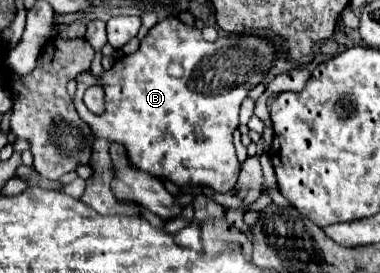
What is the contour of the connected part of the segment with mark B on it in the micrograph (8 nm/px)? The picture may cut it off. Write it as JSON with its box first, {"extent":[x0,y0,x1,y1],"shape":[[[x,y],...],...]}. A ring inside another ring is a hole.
{"extent":[74,16,274,216],"shape":[[[168,16],[168,18],[160,20],[154,28],[150,28],[150,32],[146,34],[146,38],[140,42],[140,48],[138,48],[136,54],[118,58],[118,60],[112,64],[112,68],[106,70],[106,72],[102,72],[100,76],[94,76],[90,70],[88,70],[88,72],[80,72],[80,74],[76,76],[74,108],[76,108],[78,116],[82,116],[82,120],[86,120],[86,124],[90,124],[90,130],[94,132],[92,160],[90,160],[90,168],[92,168],[94,174],[92,174],[92,178],[86,180],[86,190],[84,190],[84,194],[82,194],[80,200],[82,200],[86,206],[94,208],[94,210],[96,210],[98,214],[102,214],[102,216],[106,216],[106,214],[142,216],[140,206],[138,206],[136,202],[118,202],[116,196],[114,196],[112,190],[110,190],[110,180],[114,178],[114,166],[112,166],[108,148],[110,148],[110,144],[114,144],[114,142],[116,142],[116,144],[124,144],[126,156],[132,160],[132,166],[134,166],[134,168],[144,170],[144,172],[148,172],[150,176],[154,176],[154,178],[158,178],[158,180],[170,180],[170,182],[174,182],[176,186],[210,186],[214,192],[228,192],[230,188],[234,188],[234,184],[236,184],[236,180],[238,180],[238,172],[240,172],[240,164],[238,164],[238,160],[236,160],[236,150],[234,150],[234,142],[232,142],[232,132],[238,128],[238,110],[240,110],[242,100],[248,96],[248,92],[250,92],[256,84],[260,84],[260,82],[264,80],[264,76],[266,76],[266,72],[268,72],[268,68],[270,68],[272,62],[274,62],[274,48],[272,48],[272,44],[268,44],[268,42],[262,40],[262,38],[256,38],[256,36],[222,36],[222,38],[218,38],[216,42],[206,42],[206,40],[202,38],[202,32],[200,32],[198,28],[182,24],[176,16]],[[92,80],[94,80],[96,84],[100,84],[100,86],[104,88],[104,92],[106,92],[106,112],[104,112],[102,116],[92,114],[92,112],[86,108],[84,100],[82,100],[86,88],[92,84]]]}

